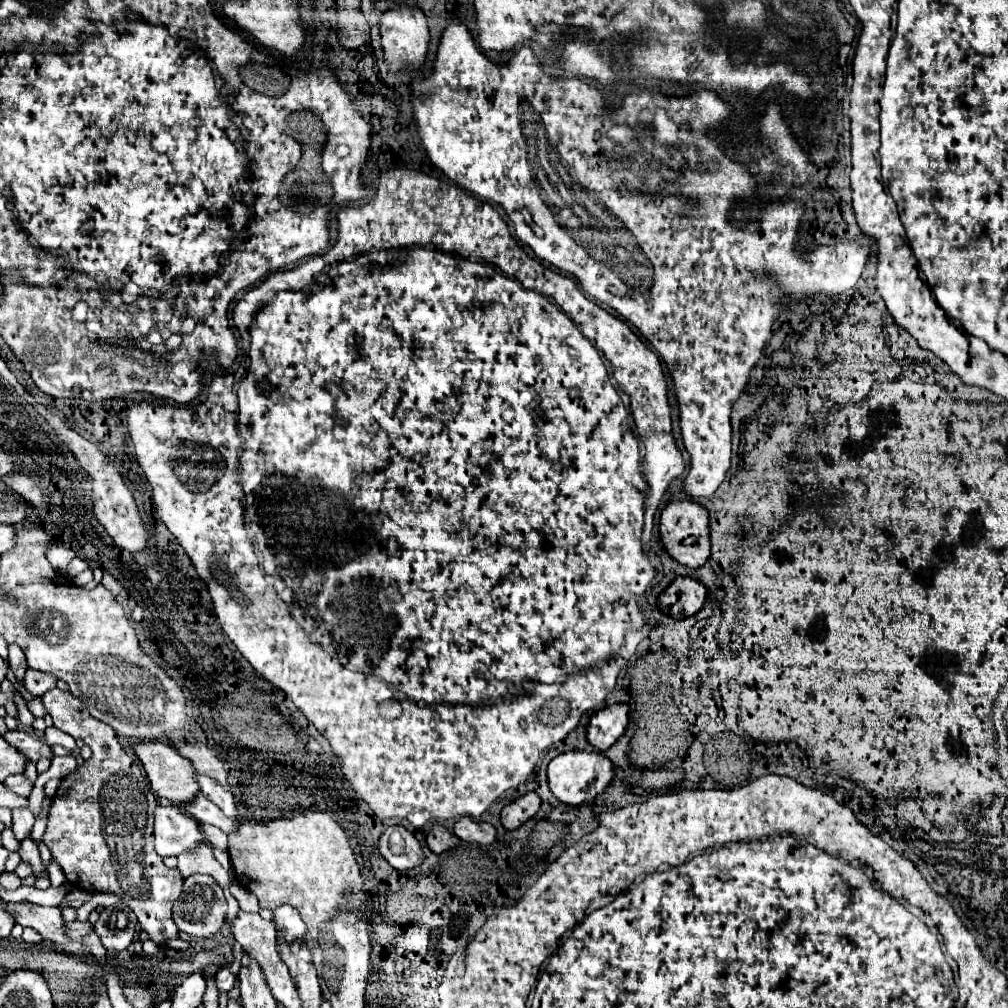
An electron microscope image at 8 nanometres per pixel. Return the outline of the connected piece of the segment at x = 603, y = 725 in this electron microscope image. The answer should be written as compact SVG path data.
M610 705L606 709L596 711L590 717L588 729L586 729L586 739L592 747L598 751L606 751L608 747L614 745L618 737L624 735L628 725L628 705Z

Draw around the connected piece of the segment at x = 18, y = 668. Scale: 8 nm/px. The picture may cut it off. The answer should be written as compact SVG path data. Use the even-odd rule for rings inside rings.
M10 645L10 659L8 659L8 663L10 663L10 669L16 675L18 685L22 685L22 679L24 679L24 673L26 673L26 657L20 651L18 645Z

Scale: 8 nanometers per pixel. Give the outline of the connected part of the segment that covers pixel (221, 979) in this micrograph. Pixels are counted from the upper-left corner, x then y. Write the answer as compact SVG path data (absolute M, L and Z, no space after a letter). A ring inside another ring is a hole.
M228 967L218 969L218 973L216 973L214 977L216 977L216 987L218 987L218 991L230 991L230 989L236 985L236 977L228 971Z

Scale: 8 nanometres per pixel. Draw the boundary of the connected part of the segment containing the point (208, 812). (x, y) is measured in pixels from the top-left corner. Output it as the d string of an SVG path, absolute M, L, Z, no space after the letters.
M198 793L192 801L188 801L184 805L186 813L192 815L198 823L208 823L208 825L216 825L218 829L222 829L224 833L230 833L230 831L236 831L238 829L238 821L236 819L230 819L226 817L212 801L208 801L202 793Z

